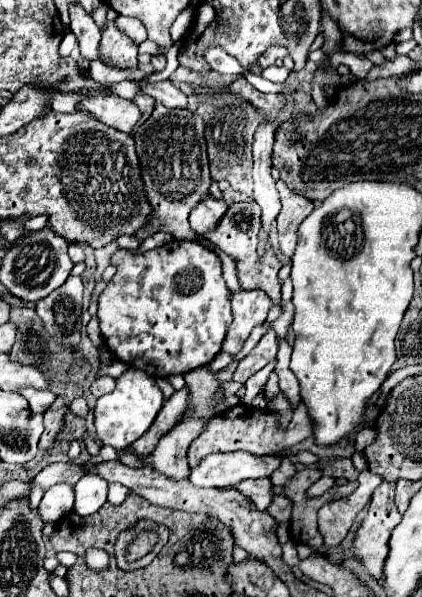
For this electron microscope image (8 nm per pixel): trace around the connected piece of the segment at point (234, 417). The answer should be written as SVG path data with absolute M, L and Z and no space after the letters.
M299 402L297 410L293 412L293 420L287 430L281 430L279 420L269 410L257 410L249 404L237 404L237 406L217 414L215 420L211 420L205 426L205 430L189 446L187 460L189 460L189 466L193 468L193 466L197 466L197 462L201 462L201 458L205 458L207 454L213 454L213 452L247 450L251 454L275 454L281 448L295 446L297 442L309 438L311 434L313 434L313 420L309 418L307 406L303 402Z

